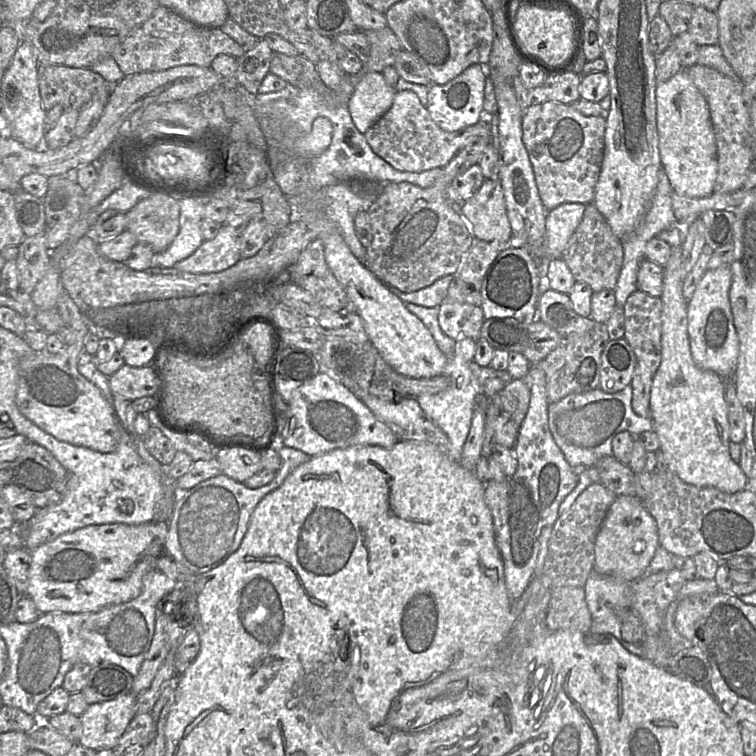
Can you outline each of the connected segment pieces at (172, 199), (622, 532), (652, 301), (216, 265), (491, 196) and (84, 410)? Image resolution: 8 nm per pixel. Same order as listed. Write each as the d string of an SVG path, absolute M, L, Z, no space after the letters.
M154 192L126 212L127 226L138 243L149 245L155 253L165 250L179 231L178 197Z
M632 495L616 496L596 536L593 570L602 575L634 582L648 573L648 567L658 546L656 521L641 500Z
M636 290L627 298L623 310L624 339L631 346L637 363L654 374L661 363L661 299Z
M222 224L217 236L204 241L190 256L173 267L189 274L221 272L240 260L239 232L232 226Z
M485 179L475 195L459 205L459 212L476 239L504 245L512 237L499 179Z
M64 348L56 354L43 350L21 359L16 405L22 415L60 441L101 453L113 452L119 445L119 423L114 409L101 391L78 372L77 366L78 359L71 358Z

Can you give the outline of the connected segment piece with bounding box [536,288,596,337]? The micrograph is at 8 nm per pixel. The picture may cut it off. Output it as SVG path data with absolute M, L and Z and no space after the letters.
M544 288L537 301L537 319L555 329L562 337L583 334L594 327L590 317L580 316L573 309L568 294Z

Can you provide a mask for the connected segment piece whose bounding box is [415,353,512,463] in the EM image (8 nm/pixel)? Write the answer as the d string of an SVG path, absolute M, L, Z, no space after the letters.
M453 353L447 356L448 360L441 375L447 376L450 380L449 386L437 394L422 394L415 399L426 416L438 426L448 437L449 450L448 455L457 463L460 463L463 445L468 436L474 409L481 395L481 383L489 377L497 377L506 384L512 380L510 374L504 371L498 371L490 366L482 367L475 362L466 362L461 356Z

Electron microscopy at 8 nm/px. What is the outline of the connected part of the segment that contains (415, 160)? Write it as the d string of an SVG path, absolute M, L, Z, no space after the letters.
M395 91L389 110L365 133L365 139L372 151L399 171L422 172L443 168L465 146L483 137L490 137L490 120L494 115L485 115L478 123L464 129L447 132L430 117L412 91Z

